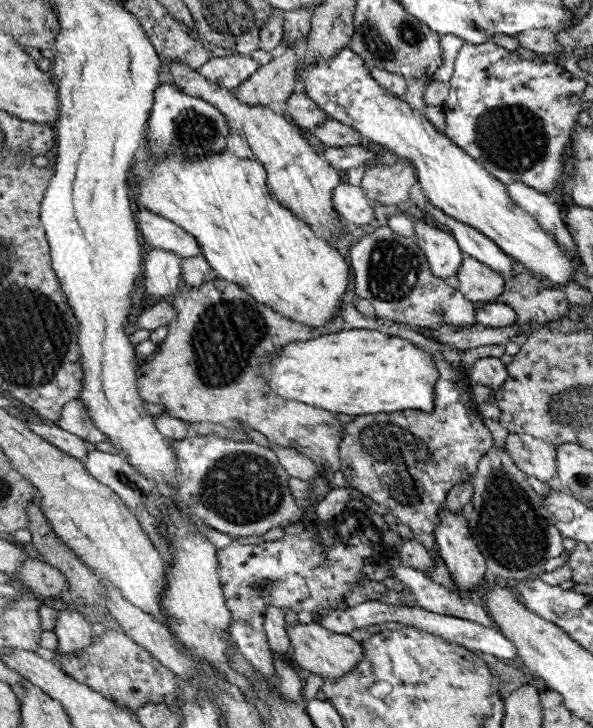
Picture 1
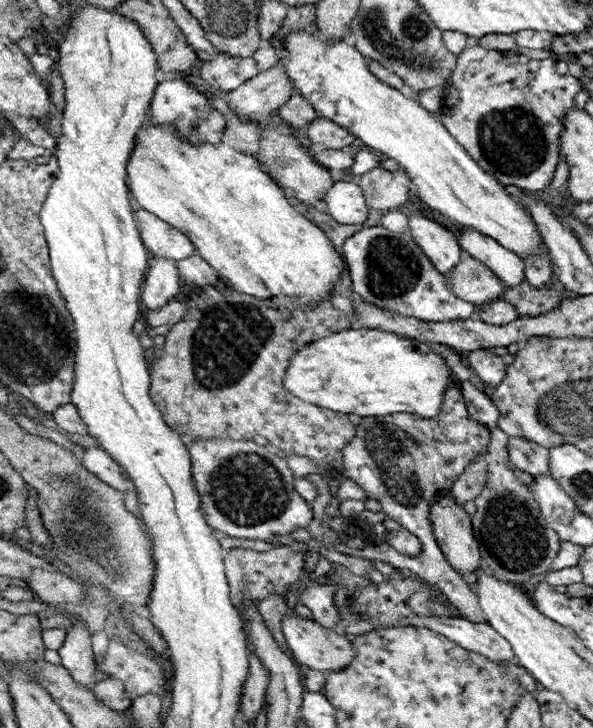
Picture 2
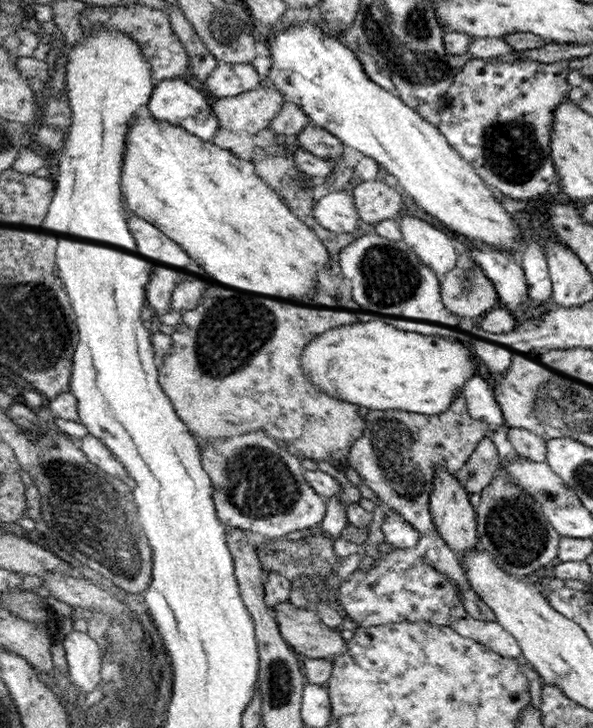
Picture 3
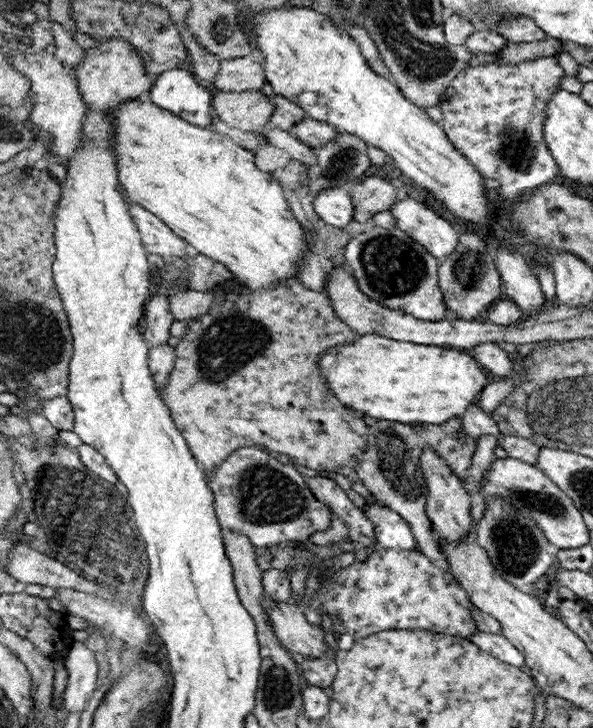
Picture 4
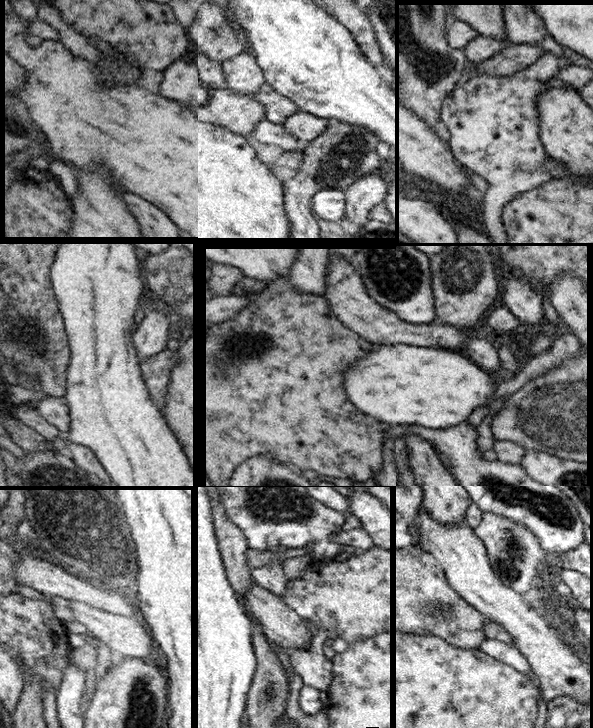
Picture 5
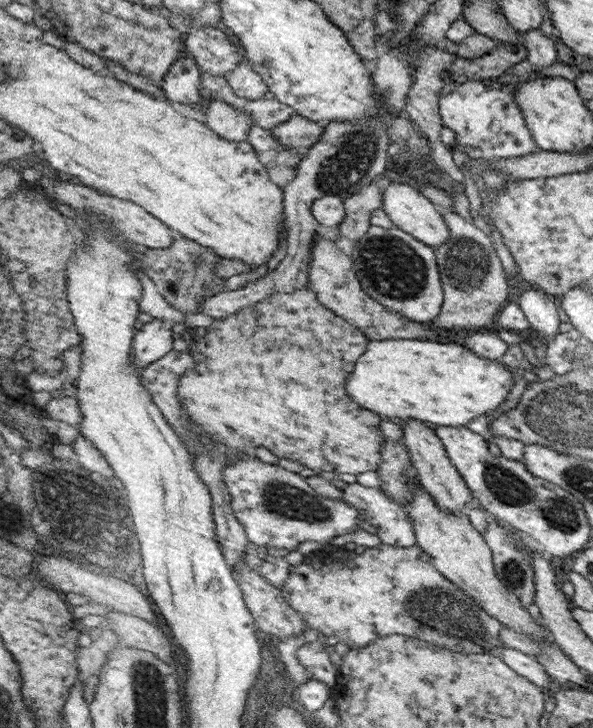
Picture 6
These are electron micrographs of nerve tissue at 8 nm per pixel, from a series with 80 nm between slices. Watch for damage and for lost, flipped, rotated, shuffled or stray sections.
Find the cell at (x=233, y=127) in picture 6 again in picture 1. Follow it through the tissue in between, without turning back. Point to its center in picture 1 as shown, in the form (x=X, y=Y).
(x=276, y=82)

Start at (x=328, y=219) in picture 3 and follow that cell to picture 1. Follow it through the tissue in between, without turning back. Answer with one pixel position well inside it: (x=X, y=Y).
(x=355, y=207)

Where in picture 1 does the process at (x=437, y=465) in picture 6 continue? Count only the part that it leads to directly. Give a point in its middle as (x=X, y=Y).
(x=457, y=548)

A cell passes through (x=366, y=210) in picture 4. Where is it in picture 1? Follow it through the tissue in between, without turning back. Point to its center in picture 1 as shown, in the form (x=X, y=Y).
(x=389, y=184)

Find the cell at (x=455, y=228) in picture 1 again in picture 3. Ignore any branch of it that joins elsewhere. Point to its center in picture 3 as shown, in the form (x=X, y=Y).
(x=510, y=281)

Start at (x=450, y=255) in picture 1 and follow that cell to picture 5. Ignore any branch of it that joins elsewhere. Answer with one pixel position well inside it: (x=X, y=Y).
(x=416, y=218)

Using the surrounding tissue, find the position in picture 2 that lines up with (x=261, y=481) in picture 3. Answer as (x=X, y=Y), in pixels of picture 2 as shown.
(x=258, y=490)

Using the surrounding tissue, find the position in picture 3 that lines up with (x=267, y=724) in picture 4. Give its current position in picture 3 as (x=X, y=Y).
(x=268, y=720)

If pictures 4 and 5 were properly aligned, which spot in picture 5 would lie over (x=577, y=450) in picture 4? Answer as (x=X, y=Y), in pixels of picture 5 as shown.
(x=570, y=453)

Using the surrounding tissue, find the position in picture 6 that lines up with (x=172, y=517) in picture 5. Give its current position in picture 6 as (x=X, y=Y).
(x=180, y=512)

